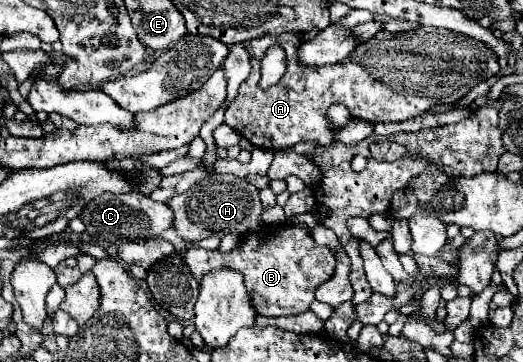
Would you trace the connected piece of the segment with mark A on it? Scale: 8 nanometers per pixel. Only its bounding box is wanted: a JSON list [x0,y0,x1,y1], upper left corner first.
[224,27,500,151]

